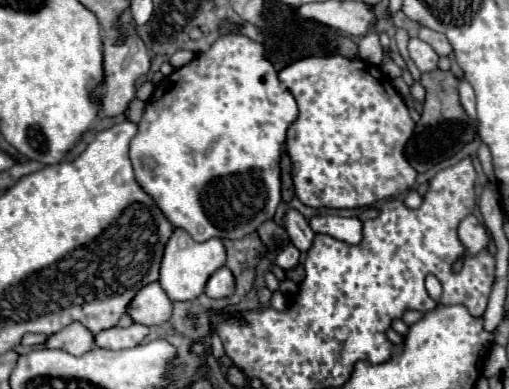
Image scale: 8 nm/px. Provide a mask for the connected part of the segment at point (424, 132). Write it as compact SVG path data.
M436 69L436 71L422 73L420 83L426 89L426 99L422 105L420 121L416 123L414 133L406 143L404 155L418 173L424 173L428 167L432 167L434 163L440 163L446 157L452 157L454 153L458 153L462 149L462 145L472 141L474 123L468 119L466 111L462 109L462 105L458 101L458 81L454 79L452 71Z

